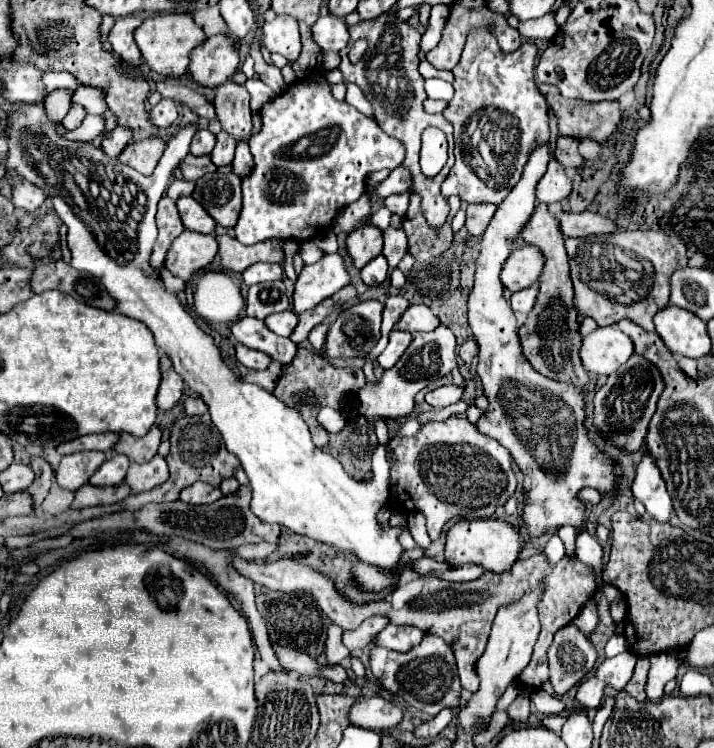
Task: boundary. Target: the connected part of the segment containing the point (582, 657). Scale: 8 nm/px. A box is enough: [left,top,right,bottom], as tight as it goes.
[548,626,596,696]

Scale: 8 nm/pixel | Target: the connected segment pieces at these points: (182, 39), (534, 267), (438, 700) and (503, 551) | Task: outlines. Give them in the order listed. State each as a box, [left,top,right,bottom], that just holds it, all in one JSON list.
[[134,14,206,78],[502,244,544,292],[370,634,460,716],[444,520,524,572]]

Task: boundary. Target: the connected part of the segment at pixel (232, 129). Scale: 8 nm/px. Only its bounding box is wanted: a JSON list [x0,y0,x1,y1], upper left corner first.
[214,80,252,142]

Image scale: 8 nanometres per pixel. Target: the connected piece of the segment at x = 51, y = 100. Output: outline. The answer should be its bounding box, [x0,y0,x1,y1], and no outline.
[45,89,74,122]

